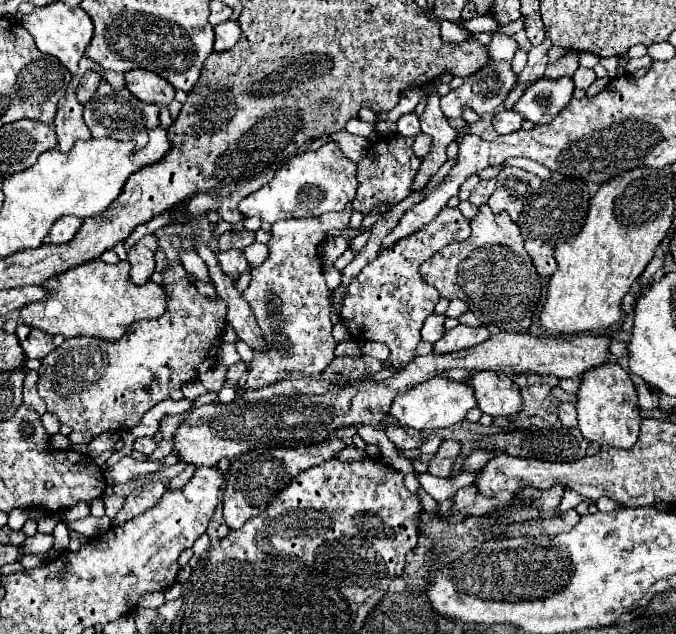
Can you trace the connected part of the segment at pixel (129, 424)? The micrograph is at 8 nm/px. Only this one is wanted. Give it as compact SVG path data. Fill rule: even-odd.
M173 264L165 270L163 286L167 292L167 310L161 318L131 324L117 344L87 336L69 338L61 344L61 348L49 352L49 356L41 360L37 390L47 404L47 412L57 416L61 424L69 426L71 430L91 432L93 436L133 428L147 410L169 398L171 390L181 388L185 382L197 378L199 374L207 372L217 364L217 350L223 344L221 330L225 328L227 314L225 302L221 298L209 300L201 296L197 288L189 282L187 272L181 264Z

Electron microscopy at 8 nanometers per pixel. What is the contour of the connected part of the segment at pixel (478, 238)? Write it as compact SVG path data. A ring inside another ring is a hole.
M483 204L471 220L471 230L471 236L465 242L445 246L423 262L419 268L421 276L427 284L439 290L441 298L465 300L483 326L503 332L525 330L541 306L545 280L537 274L529 254L523 248L519 226L507 212L493 214L489 204Z

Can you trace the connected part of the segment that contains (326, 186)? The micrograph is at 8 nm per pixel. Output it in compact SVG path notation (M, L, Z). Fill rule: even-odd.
M327 142L315 152L303 152L285 162L269 184L241 200L239 210L243 216L259 216L269 224L287 218L309 218L333 210L343 210L345 204L351 202L355 196L355 174L357 166L337 148L337 144Z

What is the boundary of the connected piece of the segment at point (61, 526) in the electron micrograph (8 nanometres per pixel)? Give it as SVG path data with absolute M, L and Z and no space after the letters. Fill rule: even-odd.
M59 522L53 530L53 536L55 536L55 550L57 552L65 552L67 546L69 546L69 526L65 522Z

